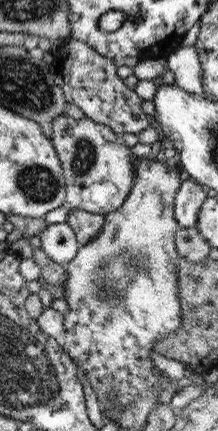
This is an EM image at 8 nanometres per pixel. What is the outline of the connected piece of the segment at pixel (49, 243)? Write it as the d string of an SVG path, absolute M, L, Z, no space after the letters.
M66 223L47 224L38 235L40 249L51 261L65 265L75 257L79 245L75 234Z

